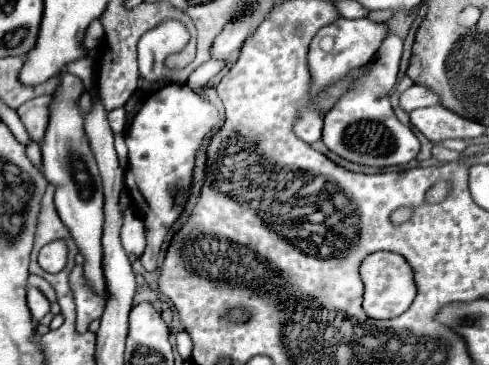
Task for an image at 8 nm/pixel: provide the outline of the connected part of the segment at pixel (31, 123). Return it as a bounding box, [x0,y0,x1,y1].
[18,95,52,143]

